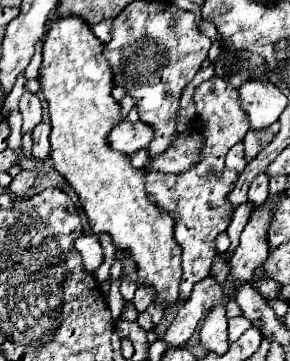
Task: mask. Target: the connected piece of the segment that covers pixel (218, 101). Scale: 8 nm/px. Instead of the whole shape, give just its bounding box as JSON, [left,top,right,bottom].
[147,76,249,302]

